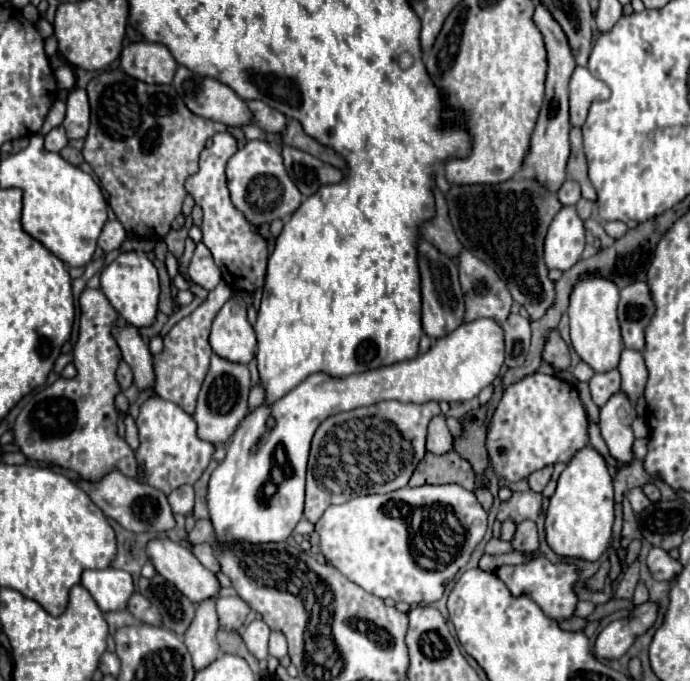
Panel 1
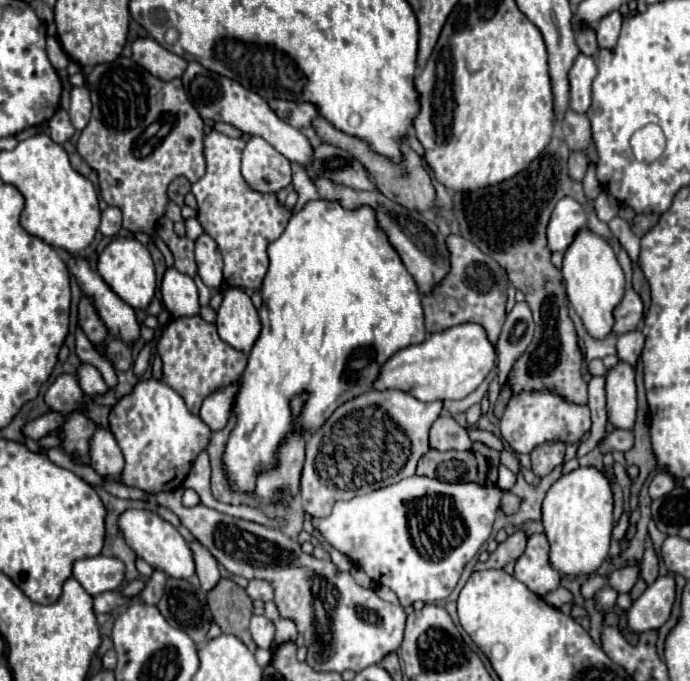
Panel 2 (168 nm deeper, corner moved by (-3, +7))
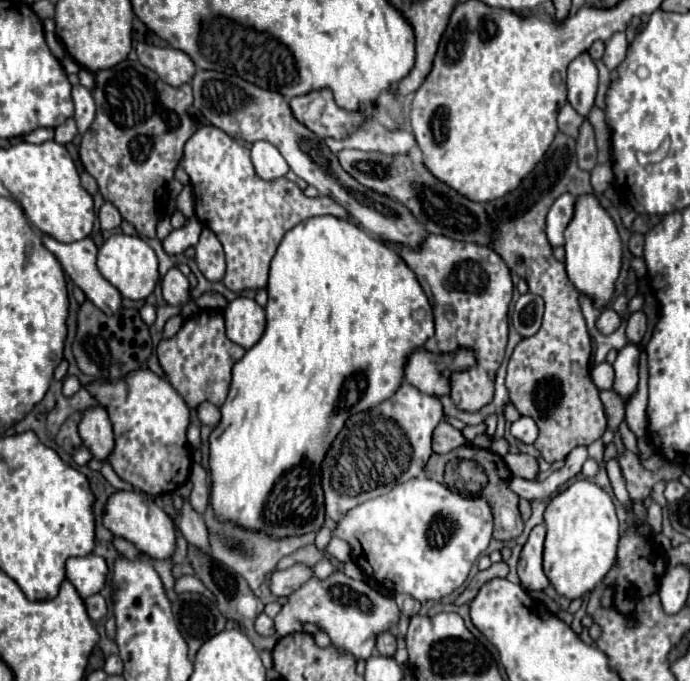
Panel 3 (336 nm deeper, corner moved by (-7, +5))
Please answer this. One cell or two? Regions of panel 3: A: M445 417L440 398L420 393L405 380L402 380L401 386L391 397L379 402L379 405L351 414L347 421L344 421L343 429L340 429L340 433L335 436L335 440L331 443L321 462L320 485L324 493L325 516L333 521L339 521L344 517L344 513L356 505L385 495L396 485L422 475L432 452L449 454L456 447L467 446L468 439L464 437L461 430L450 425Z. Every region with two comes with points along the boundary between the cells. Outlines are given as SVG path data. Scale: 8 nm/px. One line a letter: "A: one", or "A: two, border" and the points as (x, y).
A: two, border (444, 419), (431, 433), (432, 451)

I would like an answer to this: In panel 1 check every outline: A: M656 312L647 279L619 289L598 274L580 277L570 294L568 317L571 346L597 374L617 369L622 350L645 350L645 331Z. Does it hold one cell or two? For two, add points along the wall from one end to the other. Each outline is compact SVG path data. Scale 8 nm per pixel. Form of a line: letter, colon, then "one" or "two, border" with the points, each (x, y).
A: two, border (619, 289), (616, 317), (622, 345), (625, 348)

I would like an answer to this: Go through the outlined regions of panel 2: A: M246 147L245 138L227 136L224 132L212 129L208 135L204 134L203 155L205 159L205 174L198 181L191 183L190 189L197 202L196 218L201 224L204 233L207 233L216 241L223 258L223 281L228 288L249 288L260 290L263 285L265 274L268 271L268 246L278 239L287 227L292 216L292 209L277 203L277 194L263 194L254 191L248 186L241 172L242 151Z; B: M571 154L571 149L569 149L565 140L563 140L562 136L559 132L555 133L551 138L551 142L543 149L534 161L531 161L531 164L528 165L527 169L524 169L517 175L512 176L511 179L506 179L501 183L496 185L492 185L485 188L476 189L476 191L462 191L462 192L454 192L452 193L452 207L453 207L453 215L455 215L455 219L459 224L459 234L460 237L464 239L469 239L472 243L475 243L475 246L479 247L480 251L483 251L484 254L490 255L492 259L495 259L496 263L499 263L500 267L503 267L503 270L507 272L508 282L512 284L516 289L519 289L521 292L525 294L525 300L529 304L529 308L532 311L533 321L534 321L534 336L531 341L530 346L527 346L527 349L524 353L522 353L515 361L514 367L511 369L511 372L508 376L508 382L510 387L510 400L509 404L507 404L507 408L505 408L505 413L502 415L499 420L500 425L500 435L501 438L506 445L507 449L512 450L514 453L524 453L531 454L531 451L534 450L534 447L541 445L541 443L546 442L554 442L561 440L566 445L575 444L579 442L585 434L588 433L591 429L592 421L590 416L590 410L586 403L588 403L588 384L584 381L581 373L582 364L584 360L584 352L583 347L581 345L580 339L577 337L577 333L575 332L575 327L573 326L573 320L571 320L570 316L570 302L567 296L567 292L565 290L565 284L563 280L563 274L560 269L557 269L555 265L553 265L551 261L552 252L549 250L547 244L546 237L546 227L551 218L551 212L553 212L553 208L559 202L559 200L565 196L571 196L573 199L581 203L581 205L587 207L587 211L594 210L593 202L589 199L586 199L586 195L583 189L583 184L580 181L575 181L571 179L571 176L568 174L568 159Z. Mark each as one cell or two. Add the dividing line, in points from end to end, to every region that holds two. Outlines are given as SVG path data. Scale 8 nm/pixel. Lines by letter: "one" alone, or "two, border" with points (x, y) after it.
A: one
B: two, border (511, 395), (518, 394), (521, 391), (549, 390), (569, 402), (586, 404)

